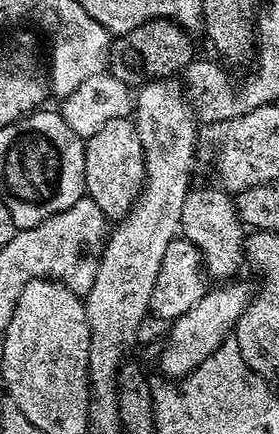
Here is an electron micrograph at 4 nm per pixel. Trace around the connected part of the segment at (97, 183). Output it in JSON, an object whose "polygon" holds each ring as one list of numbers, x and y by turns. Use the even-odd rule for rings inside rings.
{"polygon":[[128,117,110,119,110,123,87,138,84,147,84,187,87,197,98,203,105,218,119,219,132,210,136,196,144,187,144,153,136,122]]}

